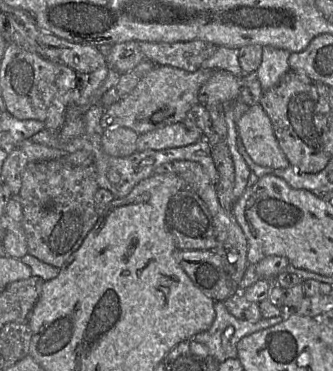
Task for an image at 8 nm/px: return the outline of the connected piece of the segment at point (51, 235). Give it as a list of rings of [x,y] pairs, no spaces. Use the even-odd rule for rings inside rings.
[[[61,158],[29,162],[22,175],[22,186],[17,197],[23,211],[23,229],[27,240],[29,255],[53,267],[60,268],[81,246],[85,237],[96,224],[99,214],[95,209],[94,196],[99,189],[94,163],[85,166],[72,166]]]

